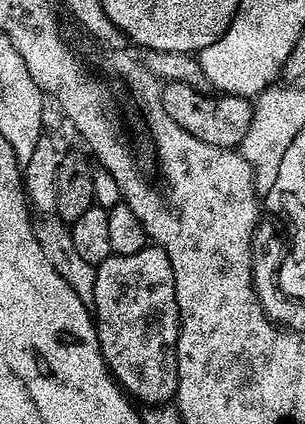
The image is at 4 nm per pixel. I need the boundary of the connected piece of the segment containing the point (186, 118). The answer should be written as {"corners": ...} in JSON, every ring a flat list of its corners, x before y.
{"corners":[[168,81,162,86,159,98,165,107,165,115,169,115,173,123,185,127,189,135,197,135,201,143,234,150,241,145,243,136,249,130,253,105,246,97,216,95,211,91,200,91,185,82]]}

